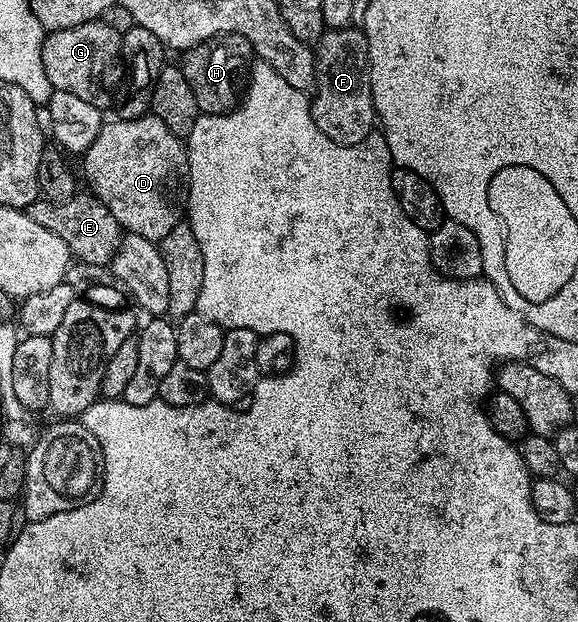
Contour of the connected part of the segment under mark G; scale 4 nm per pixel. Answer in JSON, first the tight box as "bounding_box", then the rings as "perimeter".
{"bounding_box":[41,20,121,108],"perimeter":[[[102,20],[86,22],[73,28],[50,31],[43,39],[41,60],[45,68],[45,76],[56,90],[73,92],[73,96],[81,96],[81,100],[89,100],[89,104],[107,108],[111,98],[102,86],[103,73],[107,65],[121,54],[121,35],[113,32]]]}

